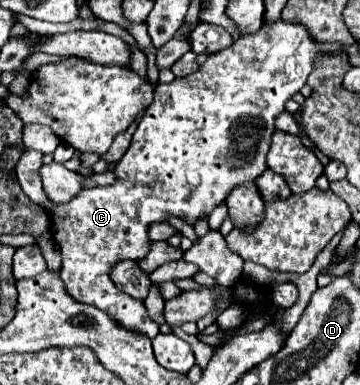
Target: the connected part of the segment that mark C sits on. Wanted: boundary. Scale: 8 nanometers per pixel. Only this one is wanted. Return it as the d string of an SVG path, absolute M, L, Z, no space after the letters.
M276 20L276 22L272 22L272 24L264 24L258 32L240 36L230 48L212 54L212 56L206 60L206 64L202 64L194 74L184 76L184 78L176 78L176 80L170 82L170 84L158 84L158 86L154 88L154 102L146 108L146 114L144 114L142 122L138 124L138 128L136 128L136 132L134 132L134 136L132 136L132 144L130 144L128 152L126 152L126 154L122 156L122 160L116 164L116 170L120 170L120 178L116 178L116 182L114 182L112 186L94 188L92 192L80 192L80 194L78 194L76 198L72 198L68 204L56 206L56 204L48 202L48 196L44 194L44 190L42 190L42 186L40 186L40 174L38 174L38 170L40 170L40 166L42 166L42 154L36 152L36 150L24 150L22 156L20 156L20 160L18 160L18 164L16 164L16 176L18 176L18 182L20 182L22 190L24 190L24 194L28 194L28 198L32 198L32 202L44 204L44 206L48 206L48 208L52 210L52 220L54 220L52 232L54 232L56 244L58 244L60 250L62 250L60 278L64 280L68 294L70 294L72 298L76 298L78 302L92 304L92 306L96 306L98 310L106 312L106 314L108 314L116 324L120 324L122 328L132 330L132 332L140 332L140 334L148 336L150 340L156 338L156 336L158 336L158 324L150 320L150 316L148 316L148 312L146 312L146 308L144 308L142 302L136 302L132 296L128 296L128 294L124 294L122 290L116 288L116 284L114 284L112 278L110 278L112 268L114 268L120 260L134 260L134 262L138 262L138 260L142 260L142 258L148 254L150 244L152 244L152 240L150 240L150 236L148 236L148 228L150 228L152 224L168 222L170 216L176 216L176 218L180 218L180 220L184 220L184 222L188 222L188 224L194 226L198 220L208 218L210 212L214 210L214 206L220 206L222 202L226 202L228 194L230 194L236 186L242 186L244 182L254 182L254 180L268 168L268 166L266 166L266 154L268 154L268 150L270 150L270 140L272 140L272 134L274 134L274 120L276 120L276 116L278 116L280 112L284 112L284 104L308 82L308 76L310 76L312 70L314 70L314 62L316 62L318 54L322 54L322 52L334 54L334 52L342 52L342 50L344 50L344 46L342 46L340 42L320 44L320 42L316 42L316 40L312 38L312 34L308 32L306 26L296 24L296 22L284 22L284 20Z

